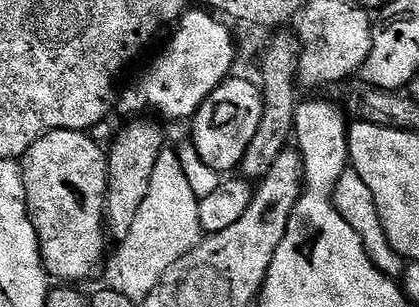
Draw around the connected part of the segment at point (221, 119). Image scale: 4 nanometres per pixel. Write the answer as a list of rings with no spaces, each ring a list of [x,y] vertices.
[[[228,77],[213,89],[189,123],[189,139],[201,160],[220,173],[231,173],[238,168],[239,162],[245,157],[245,149],[249,149],[249,141],[253,141],[253,136],[257,134],[257,125],[261,125],[262,90],[247,79],[235,78]]]

